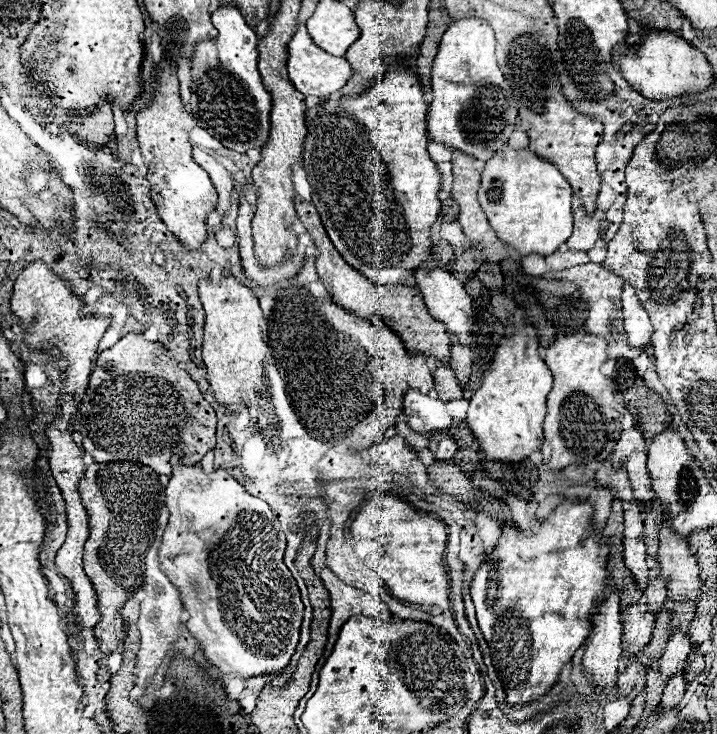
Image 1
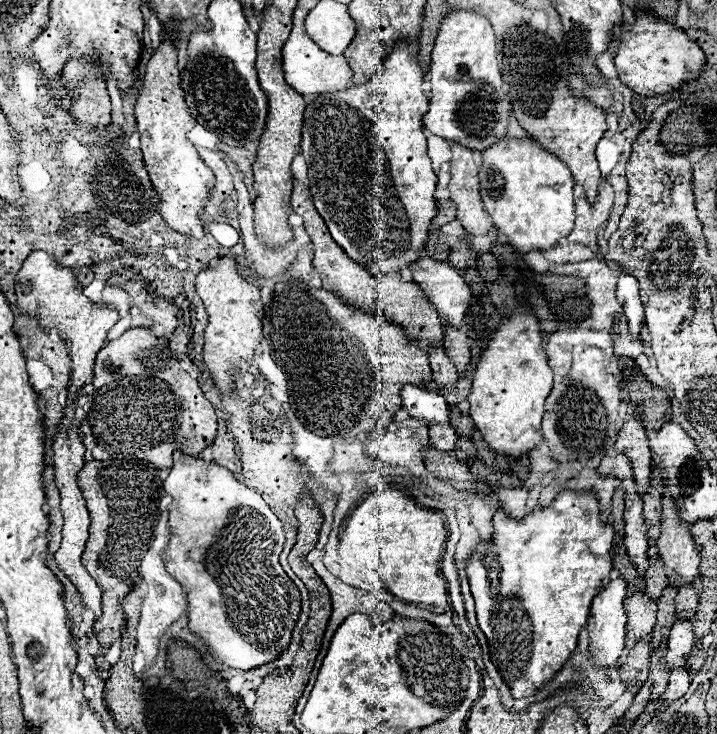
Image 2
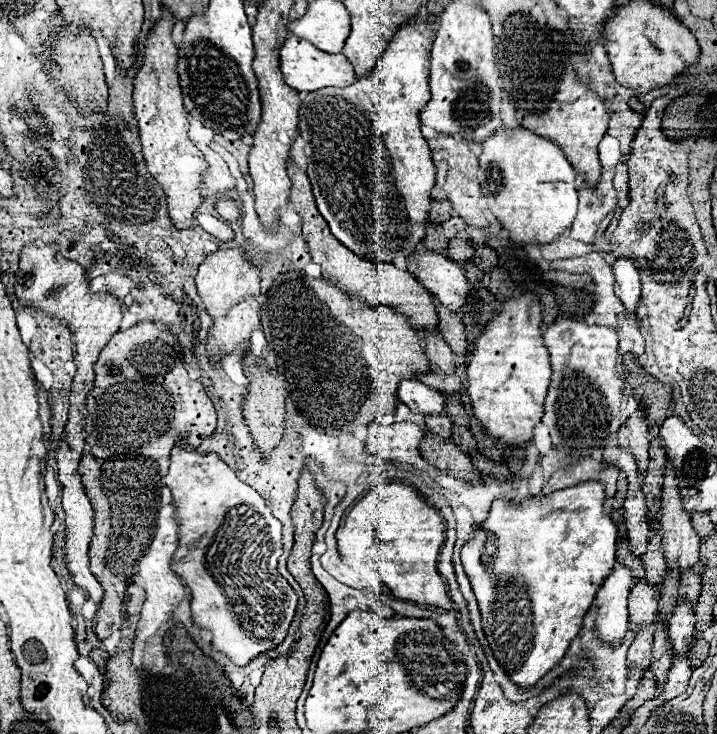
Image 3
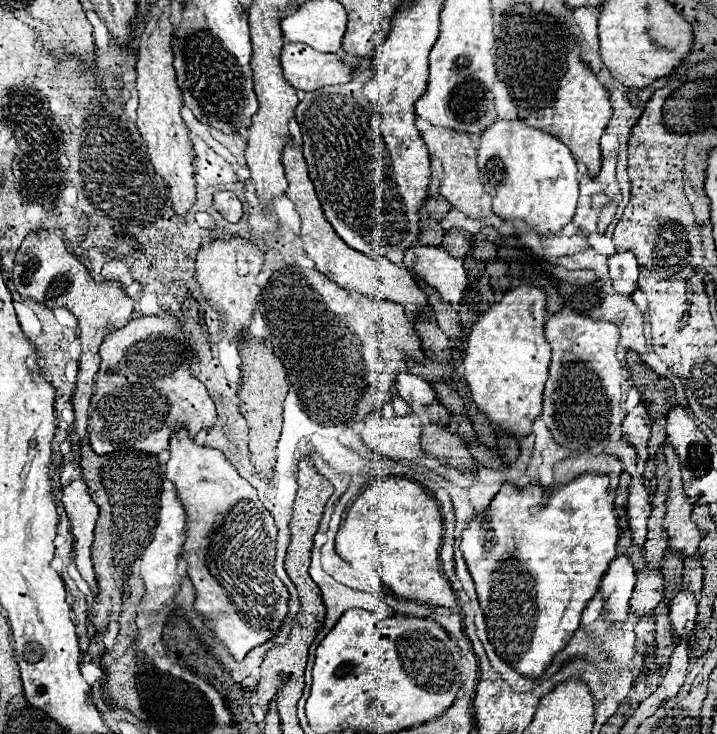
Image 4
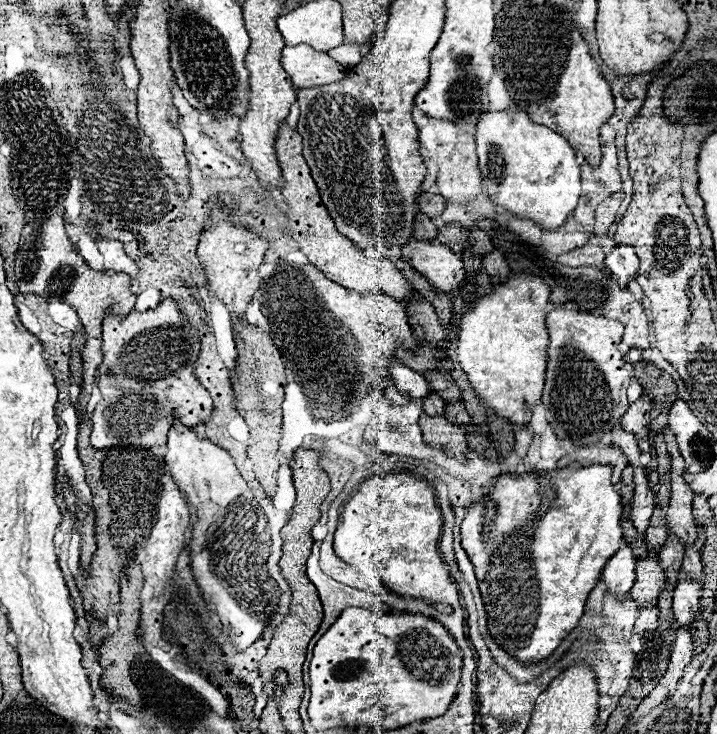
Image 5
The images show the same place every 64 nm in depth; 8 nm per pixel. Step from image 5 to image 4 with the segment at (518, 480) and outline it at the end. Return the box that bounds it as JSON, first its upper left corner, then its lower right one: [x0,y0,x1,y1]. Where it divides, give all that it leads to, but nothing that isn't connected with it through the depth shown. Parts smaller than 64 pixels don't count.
[460,472,618,678]

